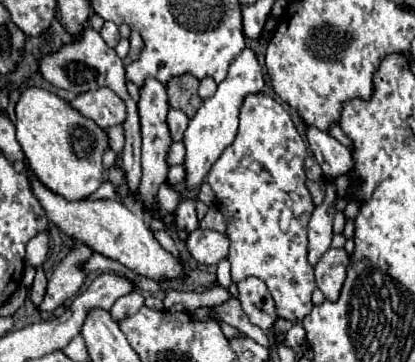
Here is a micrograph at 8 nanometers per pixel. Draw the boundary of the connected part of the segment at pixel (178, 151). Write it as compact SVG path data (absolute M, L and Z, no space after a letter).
M178 141L178 143L174 143L174 145L170 147L168 161L170 161L170 165L182 165L184 159L186 159L186 147L184 147L182 141Z

